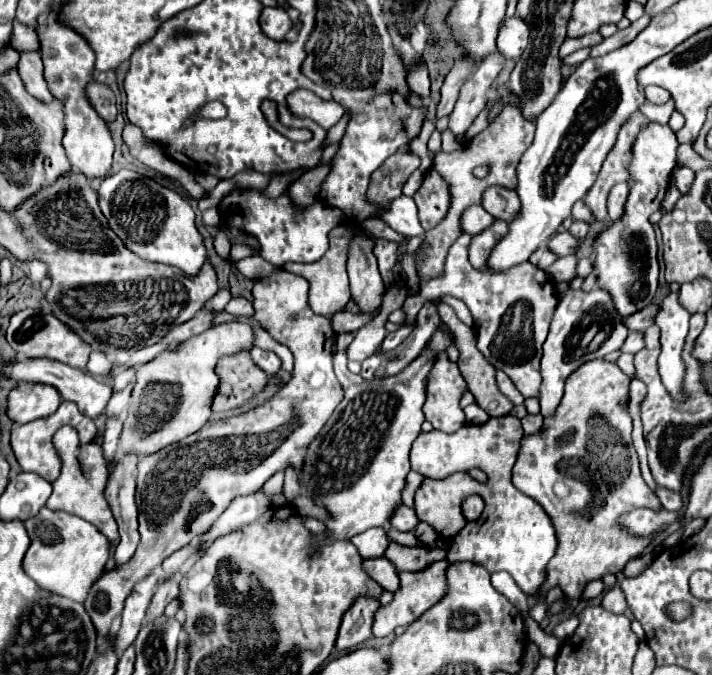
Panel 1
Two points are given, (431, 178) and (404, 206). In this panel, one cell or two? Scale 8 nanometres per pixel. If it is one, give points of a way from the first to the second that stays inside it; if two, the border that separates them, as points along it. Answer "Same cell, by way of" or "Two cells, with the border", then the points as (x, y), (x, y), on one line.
Two cells, with the border (413, 197), (414, 201), (416, 202), (418, 219), (420, 220), (421, 226), (425, 229), (426, 233)

